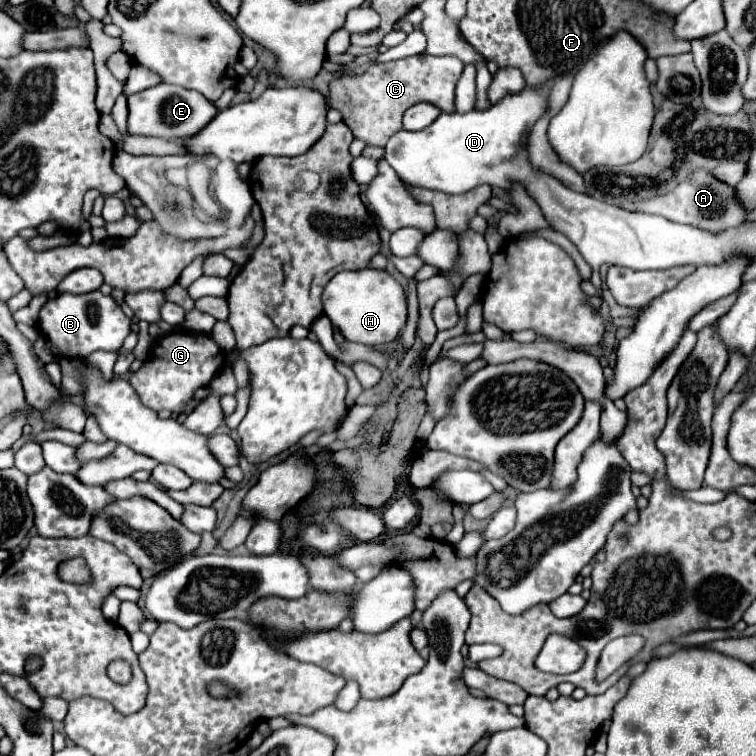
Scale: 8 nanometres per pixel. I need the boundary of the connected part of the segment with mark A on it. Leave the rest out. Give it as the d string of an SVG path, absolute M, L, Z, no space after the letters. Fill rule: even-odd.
M698 170L698 174L694 174L686 182L680 182L672 192L668 192L664 196L650 198L646 202L636 202L636 204L622 206L622 208L660 214L672 222L702 226L704 230L710 230L710 232L726 230L726 226L738 226L738 222L744 222L744 218L746 218L746 212L738 206L738 202L734 198L734 188L718 182L716 178L710 178L710 174L706 170Z

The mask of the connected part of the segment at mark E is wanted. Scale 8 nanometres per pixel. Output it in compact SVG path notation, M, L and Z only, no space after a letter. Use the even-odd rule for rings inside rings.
M158 84L128 96L128 134L156 136L162 140L184 140L196 136L216 114L218 108L214 102L210 102L200 92L174 84Z

